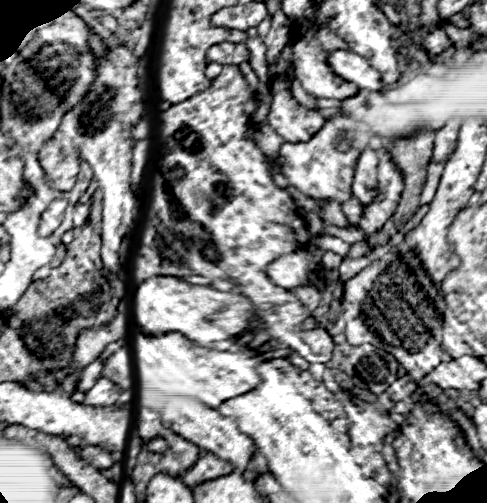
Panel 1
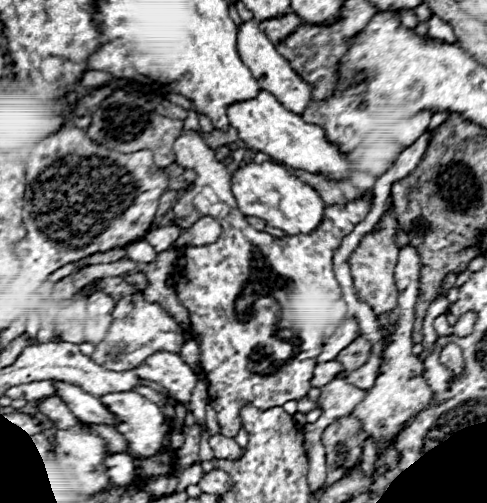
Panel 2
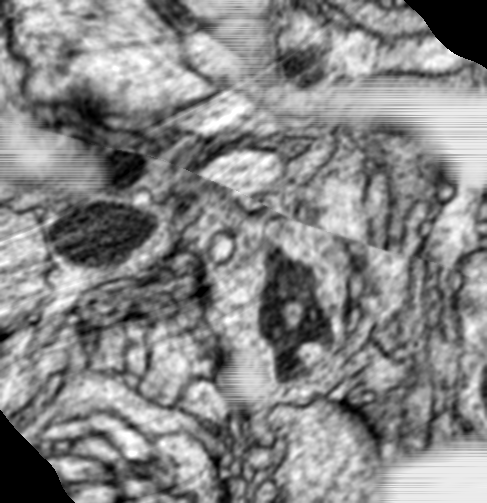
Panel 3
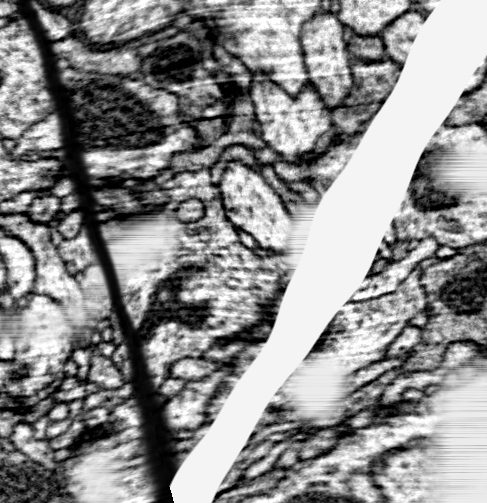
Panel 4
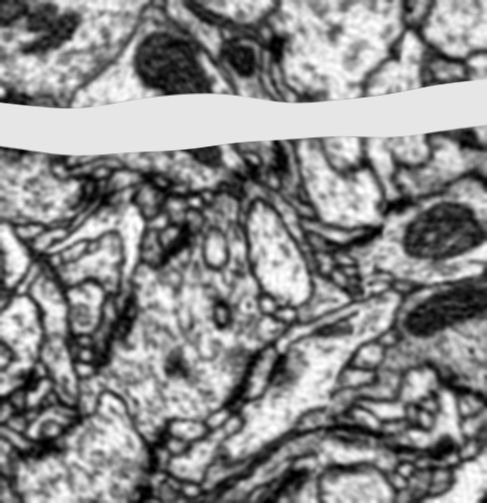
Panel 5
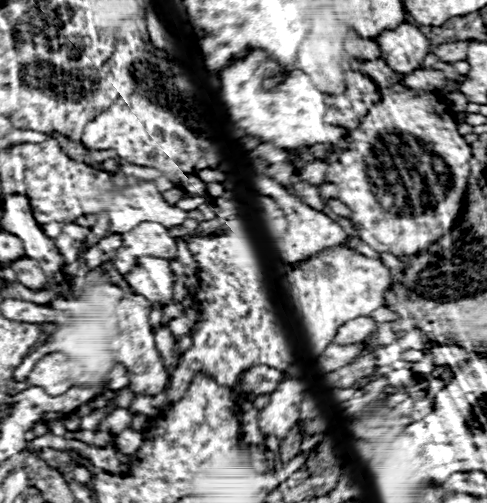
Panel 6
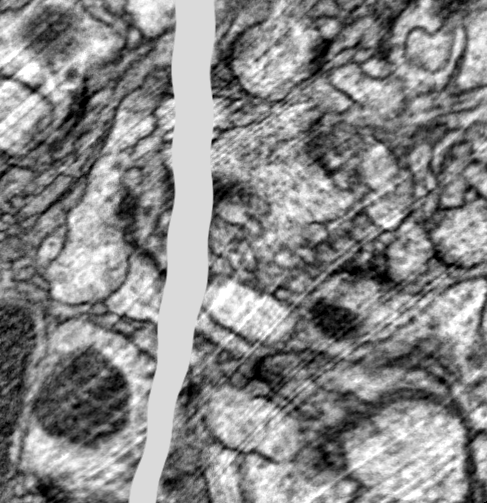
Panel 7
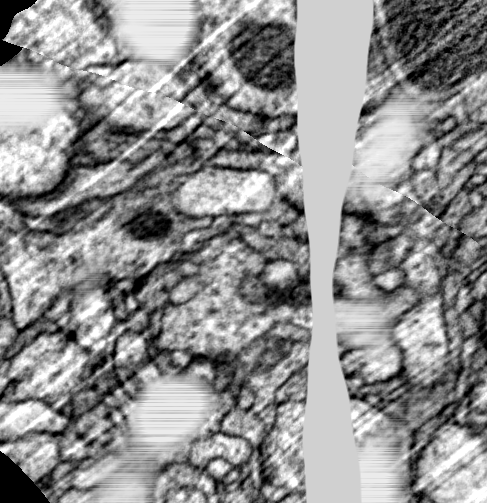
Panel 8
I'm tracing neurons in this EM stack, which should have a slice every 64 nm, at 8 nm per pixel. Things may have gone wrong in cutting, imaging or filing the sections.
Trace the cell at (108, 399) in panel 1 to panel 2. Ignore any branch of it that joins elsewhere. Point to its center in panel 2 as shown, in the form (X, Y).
(410, 130)

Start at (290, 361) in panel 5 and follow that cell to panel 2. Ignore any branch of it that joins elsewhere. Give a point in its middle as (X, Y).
(374, 276)

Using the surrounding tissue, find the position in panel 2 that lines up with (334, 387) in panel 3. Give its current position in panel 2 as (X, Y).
(291, 397)

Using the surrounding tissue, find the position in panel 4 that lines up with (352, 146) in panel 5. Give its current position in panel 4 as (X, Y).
(294, 59)

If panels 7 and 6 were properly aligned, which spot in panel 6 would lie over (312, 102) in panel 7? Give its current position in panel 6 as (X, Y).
(190, 357)

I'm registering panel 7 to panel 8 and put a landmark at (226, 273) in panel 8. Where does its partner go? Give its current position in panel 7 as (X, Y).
(276, 231)

